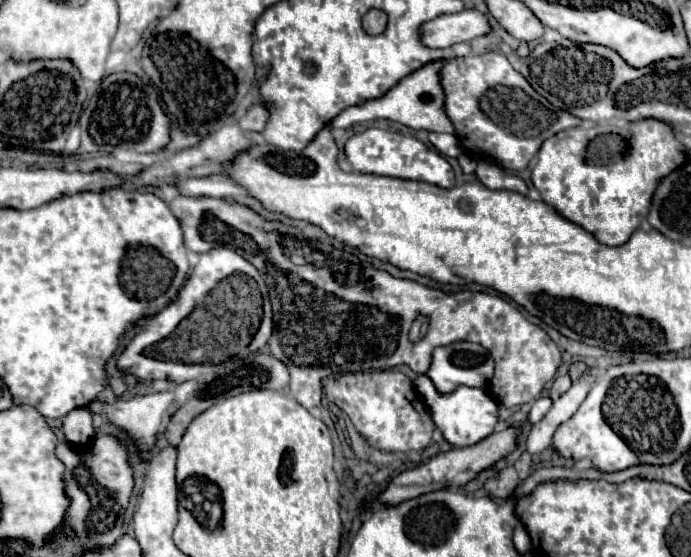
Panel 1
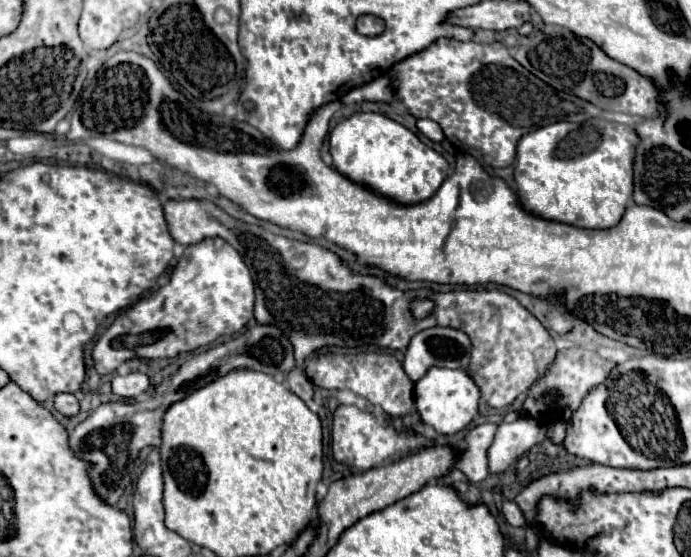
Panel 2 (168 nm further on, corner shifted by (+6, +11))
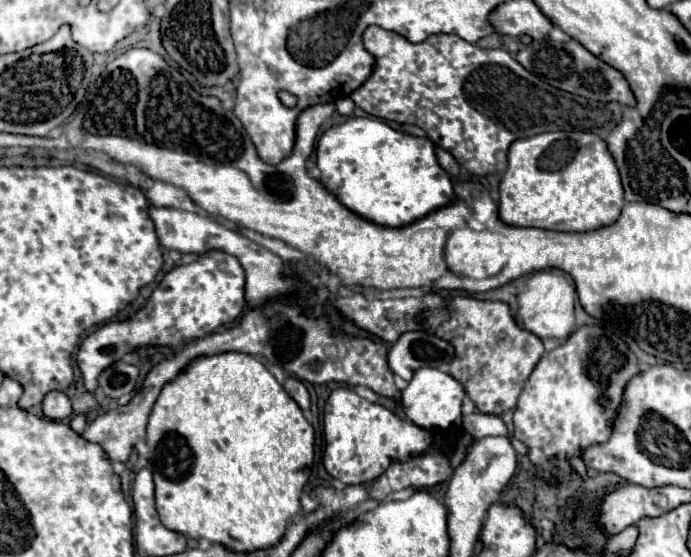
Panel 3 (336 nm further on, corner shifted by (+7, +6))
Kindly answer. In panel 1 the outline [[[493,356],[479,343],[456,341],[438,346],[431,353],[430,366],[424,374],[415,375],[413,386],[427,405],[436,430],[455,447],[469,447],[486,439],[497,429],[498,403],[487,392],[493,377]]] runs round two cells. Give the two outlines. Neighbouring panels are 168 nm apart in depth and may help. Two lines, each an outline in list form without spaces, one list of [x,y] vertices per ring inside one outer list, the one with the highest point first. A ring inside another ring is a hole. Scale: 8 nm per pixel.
[[[456,341],[455,343],[438,346],[431,353],[430,366],[424,372],[431,379],[439,394],[451,394],[457,386],[488,388],[489,380],[493,377],[495,362],[493,356],[479,343]]]
[[[425,374],[415,375],[413,386],[416,387],[416,391],[426,403],[436,430],[443,433],[445,441],[453,448],[475,445],[475,443],[479,443],[479,441],[491,435],[499,427],[497,423],[500,425],[498,403],[488,394],[487,389],[457,386],[451,394],[439,394],[431,379],[426,377]]]

